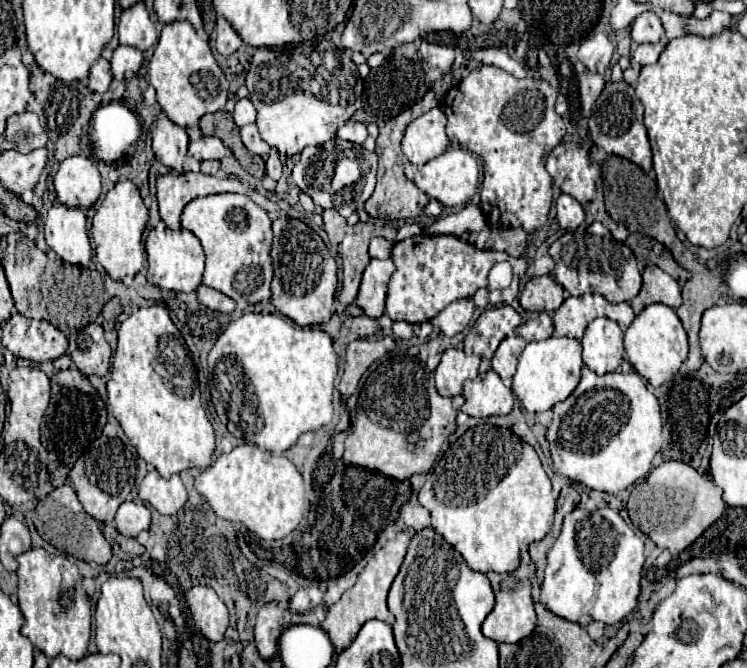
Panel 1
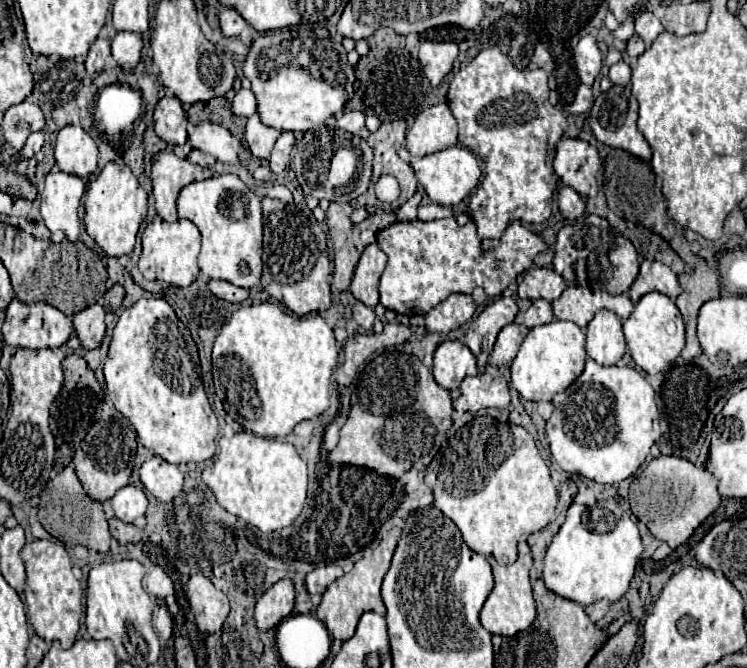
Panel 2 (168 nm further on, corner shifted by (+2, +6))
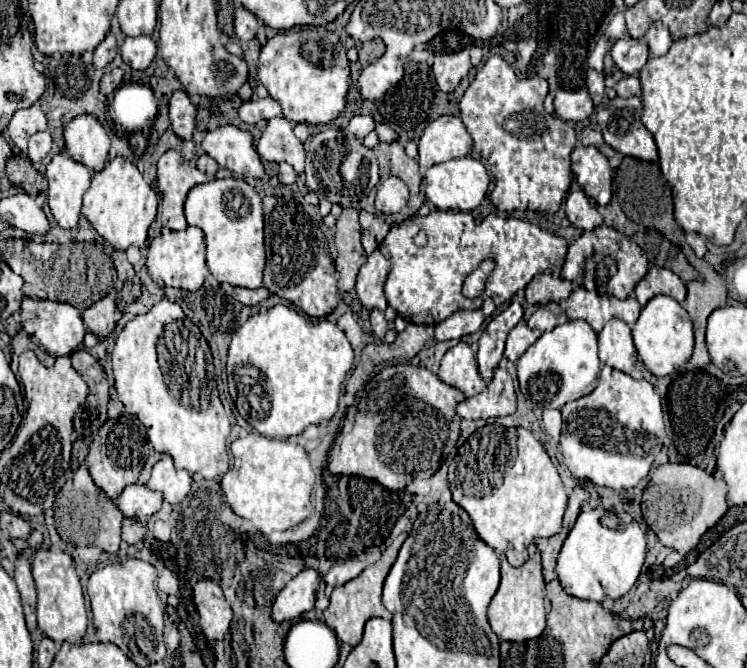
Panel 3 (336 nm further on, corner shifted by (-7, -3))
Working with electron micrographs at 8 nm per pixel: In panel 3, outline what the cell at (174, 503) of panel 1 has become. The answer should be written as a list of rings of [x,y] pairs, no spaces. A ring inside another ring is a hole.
[[[170,456],[158,460],[152,468],[152,476],[148,480],[148,488],[162,492],[164,500],[170,504],[180,504],[192,486],[192,478],[186,470],[178,470]]]

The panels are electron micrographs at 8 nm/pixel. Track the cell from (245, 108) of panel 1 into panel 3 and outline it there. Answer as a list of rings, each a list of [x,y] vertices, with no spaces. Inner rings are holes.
[[[270,96],[262,100],[248,100],[240,106],[238,116],[246,124],[258,124],[260,120],[270,120],[274,116],[280,116],[280,106]]]

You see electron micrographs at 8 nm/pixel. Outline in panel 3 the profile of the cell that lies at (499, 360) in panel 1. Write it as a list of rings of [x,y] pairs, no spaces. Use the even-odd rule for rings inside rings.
[[[522,320],[520,324],[516,324],[516,328],[512,328],[512,332],[508,334],[508,340],[506,340],[506,350],[504,350],[504,356],[510,360],[510,362],[518,362],[518,358],[540,338],[540,330],[530,330],[526,326],[526,322]]]

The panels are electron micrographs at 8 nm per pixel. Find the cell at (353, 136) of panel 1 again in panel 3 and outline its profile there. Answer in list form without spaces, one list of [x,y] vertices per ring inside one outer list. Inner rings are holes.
[[[354,116],[350,120],[350,126],[348,126],[348,132],[354,134],[358,140],[362,140],[364,136],[368,136],[372,130],[374,130],[372,116]]]

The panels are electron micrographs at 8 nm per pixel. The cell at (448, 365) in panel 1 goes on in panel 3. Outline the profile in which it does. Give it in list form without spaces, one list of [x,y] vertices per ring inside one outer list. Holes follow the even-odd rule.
[[[458,342],[454,348],[450,348],[444,354],[438,378],[444,384],[462,390],[466,398],[470,398],[486,388],[486,382],[482,380],[482,376],[478,372],[476,354],[464,342]]]

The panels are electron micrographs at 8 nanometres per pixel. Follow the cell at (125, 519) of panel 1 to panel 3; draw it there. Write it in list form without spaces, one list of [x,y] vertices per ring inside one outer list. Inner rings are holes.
[[[132,484],[124,488],[124,492],[114,500],[114,504],[126,518],[146,524],[146,520],[160,510],[162,496],[158,492],[152,492],[148,486]]]

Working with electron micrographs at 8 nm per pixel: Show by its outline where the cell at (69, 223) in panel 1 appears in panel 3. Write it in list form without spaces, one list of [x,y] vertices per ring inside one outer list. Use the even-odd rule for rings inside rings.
[[[66,152],[54,156],[48,164],[48,204],[60,228],[68,230],[78,226],[82,196],[90,188],[92,174],[94,170],[74,162]]]

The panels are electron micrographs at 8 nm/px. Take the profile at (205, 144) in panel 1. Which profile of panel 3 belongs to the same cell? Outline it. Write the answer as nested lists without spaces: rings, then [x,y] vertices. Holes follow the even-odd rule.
[[[220,126],[210,130],[200,148],[212,156],[222,168],[242,178],[262,178],[264,166],[252,142],[252,134],[236,126]]]

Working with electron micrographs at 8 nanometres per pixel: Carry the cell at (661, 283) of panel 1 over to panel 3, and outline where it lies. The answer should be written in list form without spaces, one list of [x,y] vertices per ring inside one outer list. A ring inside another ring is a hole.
[[[652,266],[648,270],[648,274],[638,282],[636,286],[636,298],[640,302],[640,306],[646,306],[646,302],[658,294],[664,296],[672,296],[678,302],[684,302],[686,298],[686,286],[684,282],[670,270],[660,268],[660,266]]]

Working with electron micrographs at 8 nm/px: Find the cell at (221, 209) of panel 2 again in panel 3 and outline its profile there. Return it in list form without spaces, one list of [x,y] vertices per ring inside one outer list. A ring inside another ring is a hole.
[[[214,180],[192,188],[184,202],[186,220],[206,236],[206,258],[212,276],[220,284],[260,288],[264,272],[264,212],[262,198],[244,180]]]

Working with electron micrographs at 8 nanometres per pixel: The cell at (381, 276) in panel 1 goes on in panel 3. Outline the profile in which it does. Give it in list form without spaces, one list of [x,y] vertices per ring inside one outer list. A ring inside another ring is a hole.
[[[374,250],[366,264],[360,268],[360,276],[356,282],[356,294],[364,308],[368,310],[386,310],[386,296],[384,296],[384,282],[390,272],[390,262],[382,256],[380,250]]]

